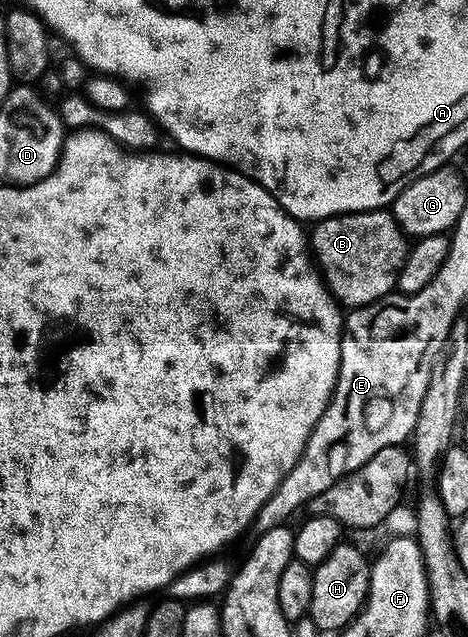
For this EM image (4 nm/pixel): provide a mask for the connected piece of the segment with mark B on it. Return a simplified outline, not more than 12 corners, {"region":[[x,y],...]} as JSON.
{"region":[[392,211],[318,220],[312,259],[338,305],[390,295],[407,236]]}

